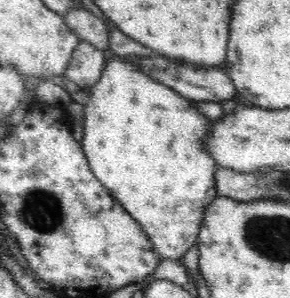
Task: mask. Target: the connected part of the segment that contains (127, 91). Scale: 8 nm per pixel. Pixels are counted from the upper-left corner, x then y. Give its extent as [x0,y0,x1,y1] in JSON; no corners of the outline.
[80,54,217,262]

